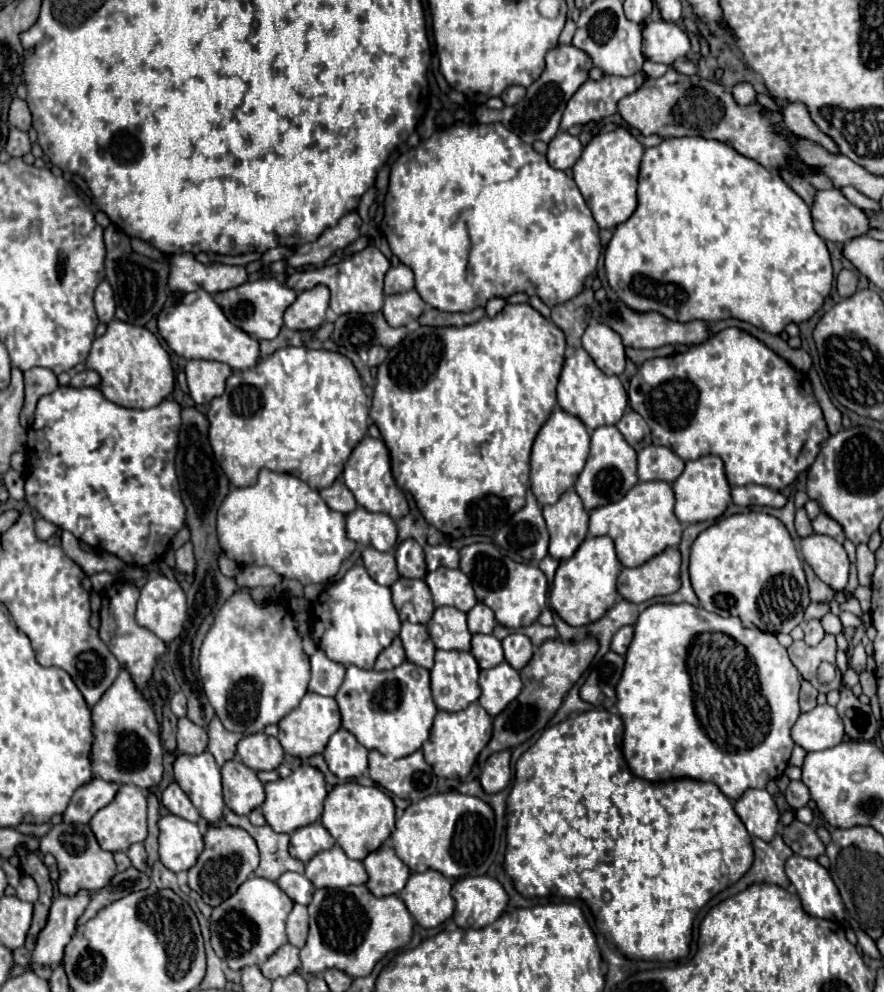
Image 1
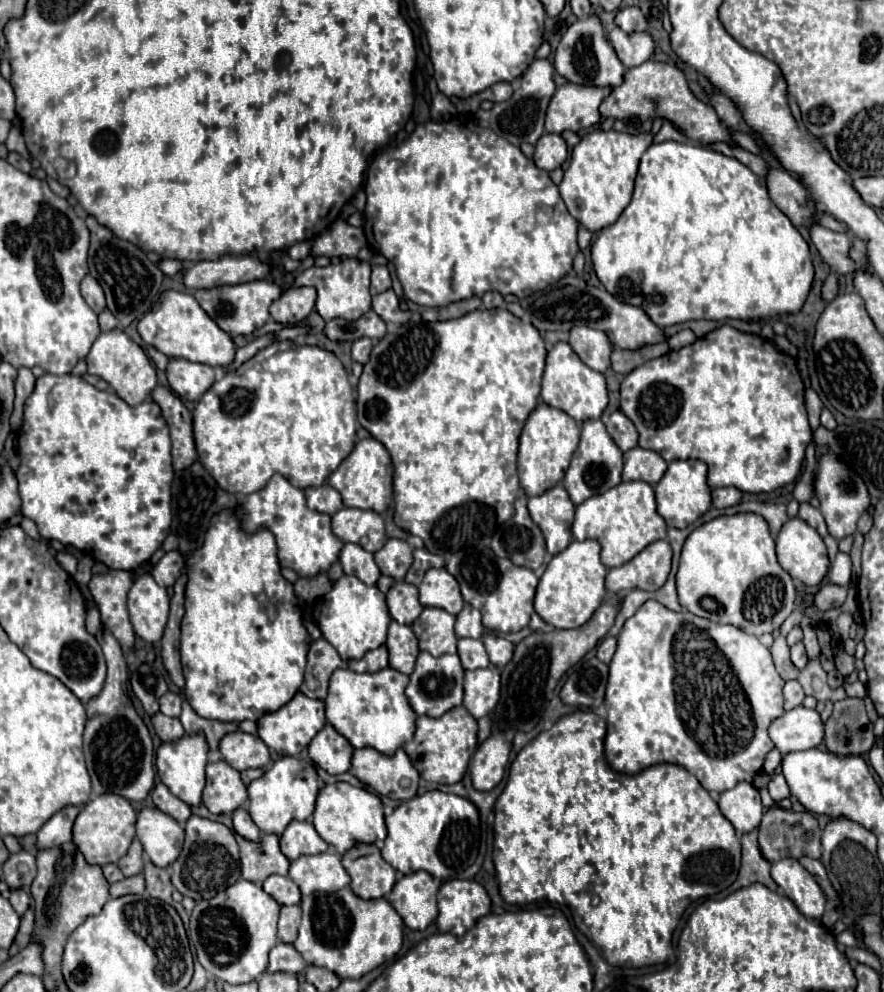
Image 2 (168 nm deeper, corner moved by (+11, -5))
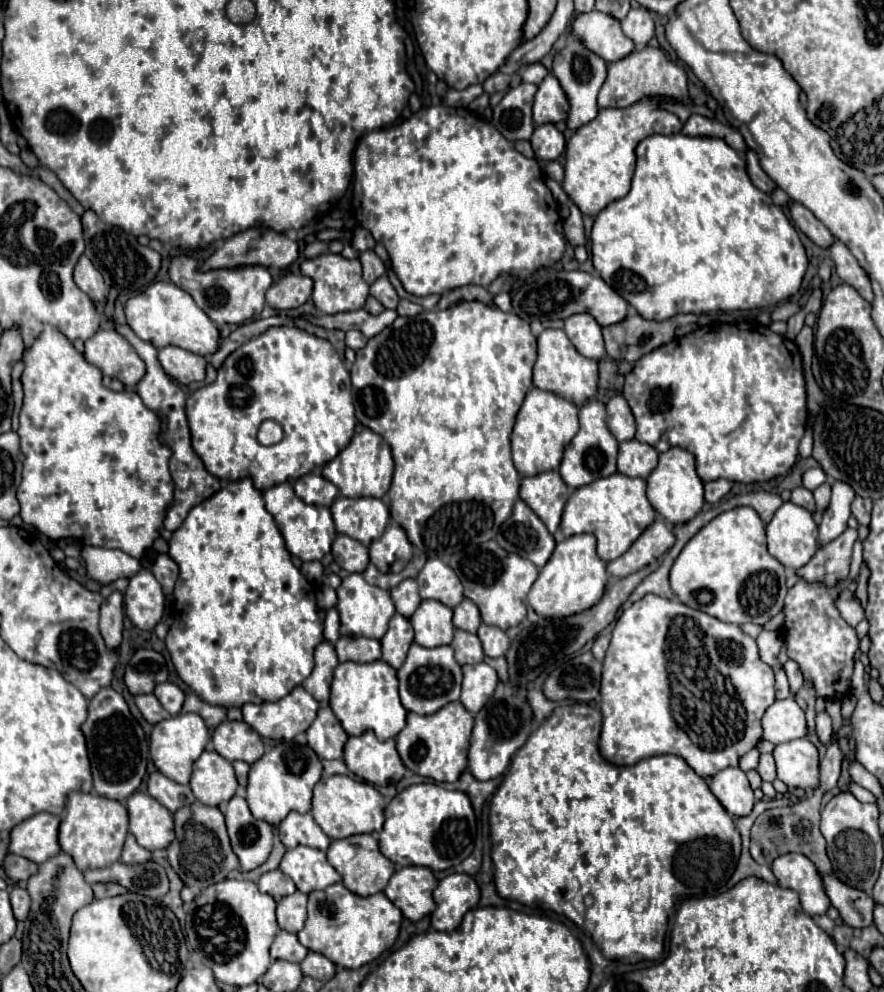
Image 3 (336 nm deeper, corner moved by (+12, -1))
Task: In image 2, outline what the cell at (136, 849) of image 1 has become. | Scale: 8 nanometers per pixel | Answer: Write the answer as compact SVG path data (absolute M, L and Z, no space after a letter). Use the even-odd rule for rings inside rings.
M133 840L133 844L129 846L129 852L117 862L117 866L121 868L121 872L129 878L129 876L135 876L135 874L141 874L143 872L143 846L139 840Z

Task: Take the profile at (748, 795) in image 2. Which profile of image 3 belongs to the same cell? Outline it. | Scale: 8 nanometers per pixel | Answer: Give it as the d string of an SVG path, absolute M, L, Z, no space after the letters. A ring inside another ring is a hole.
M728 768L710 778L710 790L720 804L736 818L748 816L754 808L754 790L740 768Z

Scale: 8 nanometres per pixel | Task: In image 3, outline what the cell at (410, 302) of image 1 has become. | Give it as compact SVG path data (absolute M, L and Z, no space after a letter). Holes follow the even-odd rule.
M380 276L372 286L370 286L370 296L374 296L384 308L396 308L398 304L398 294L392 288L388 276Z

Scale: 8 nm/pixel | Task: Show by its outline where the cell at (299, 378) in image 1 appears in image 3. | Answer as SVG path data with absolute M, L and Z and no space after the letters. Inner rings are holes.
M296 326L268 328L258 338L234 350L218 368L218 378L212 384L198 388L188 398L188 424L192 448L202 458L206 470L222 480L250 478L256 490L268 490L280 482L294 482L304 474L324 468L352 440L356 416L350 396L352 384L344 362L328 340L316 338ZM264 420L276 420L284 428L284 438L278 444L262 446L256 438Z

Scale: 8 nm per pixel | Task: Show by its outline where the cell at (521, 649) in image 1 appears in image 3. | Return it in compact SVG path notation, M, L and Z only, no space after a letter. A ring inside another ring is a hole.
M482 624L478 628L478 638L480 638L482 646L484 646L484 654L490 656L490 658L504 656L508 646L510 646L510 638L504 634L504 630L500 630L496 626Z

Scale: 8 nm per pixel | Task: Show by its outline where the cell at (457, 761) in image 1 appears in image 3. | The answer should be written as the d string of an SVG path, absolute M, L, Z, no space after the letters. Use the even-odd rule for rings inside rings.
M450 702L448 706L440 708L436 714L420 716L408 712L408 720L404 730L396 736L396 748L412 772L432 778L436 782L456 782L458 776L468 766L468 742L474 726L474 716L464 710L460 702Z

